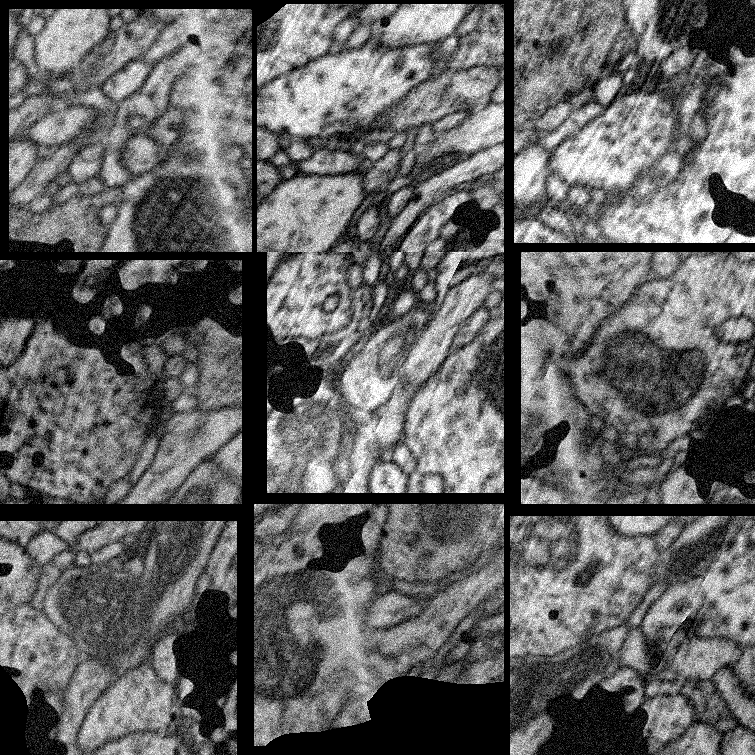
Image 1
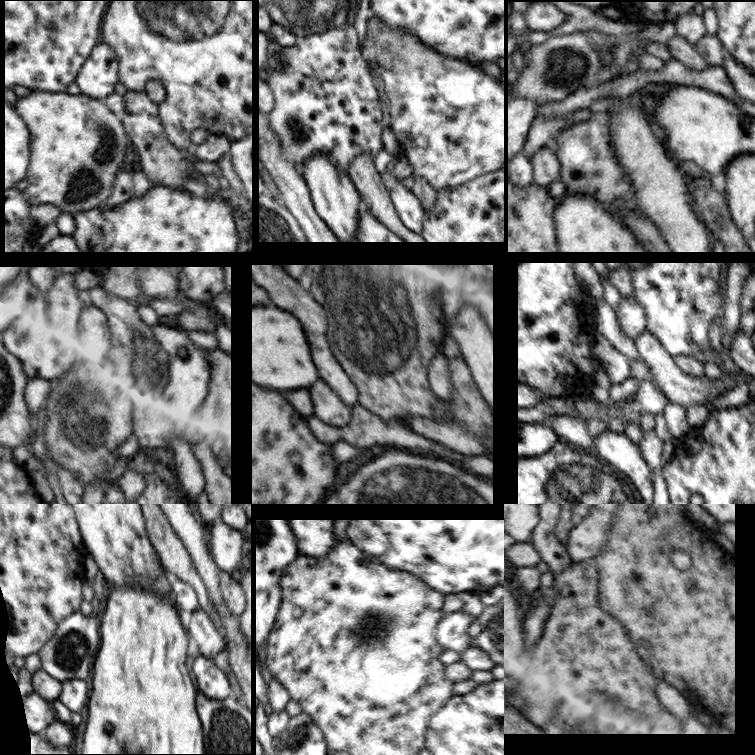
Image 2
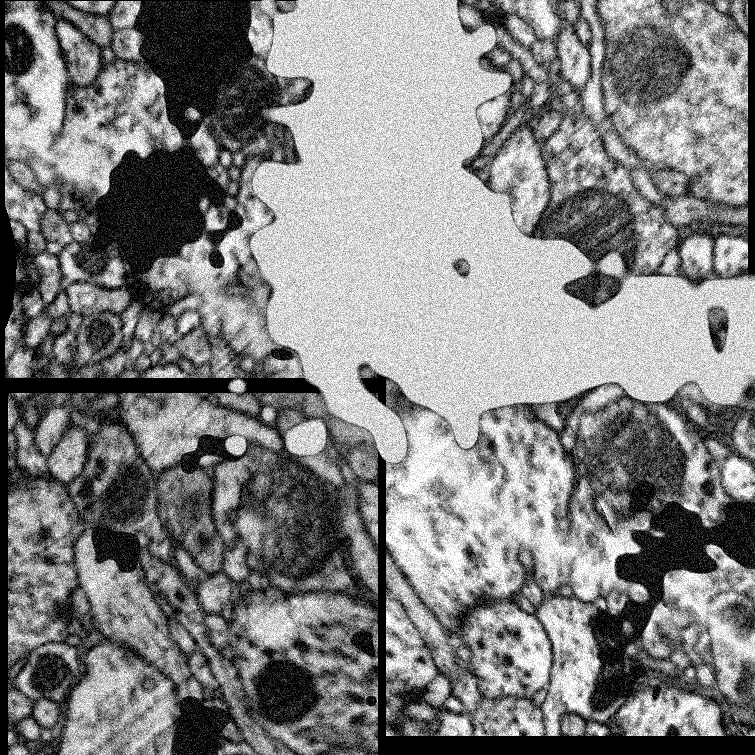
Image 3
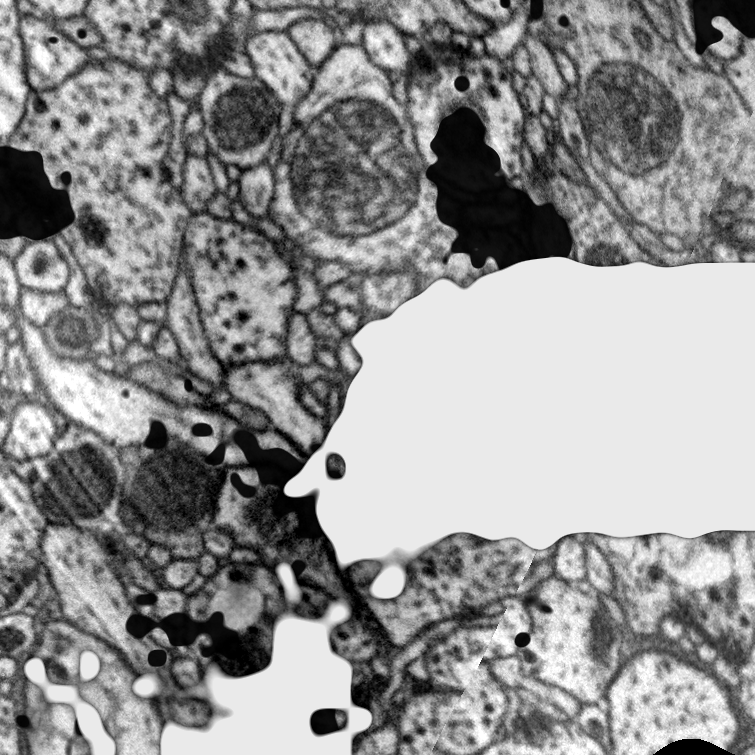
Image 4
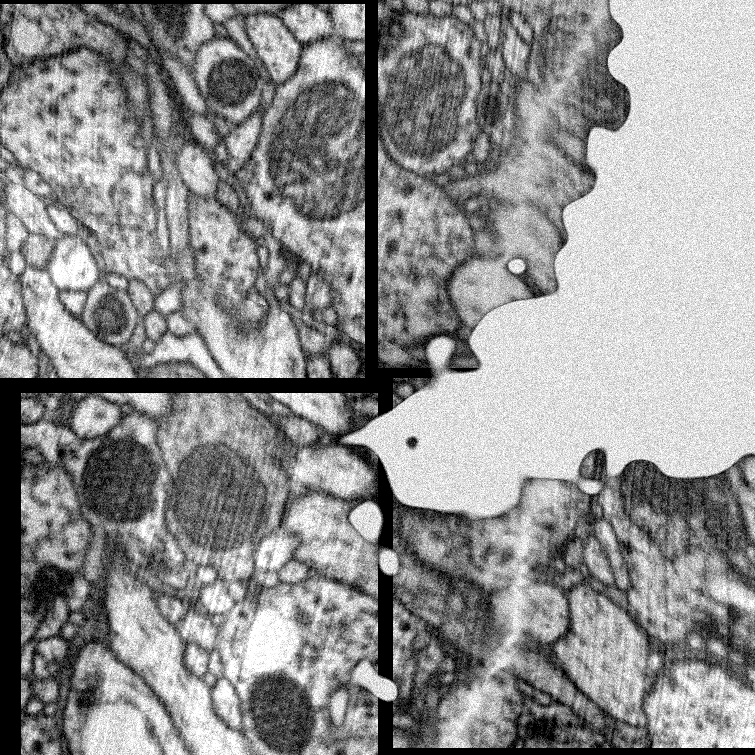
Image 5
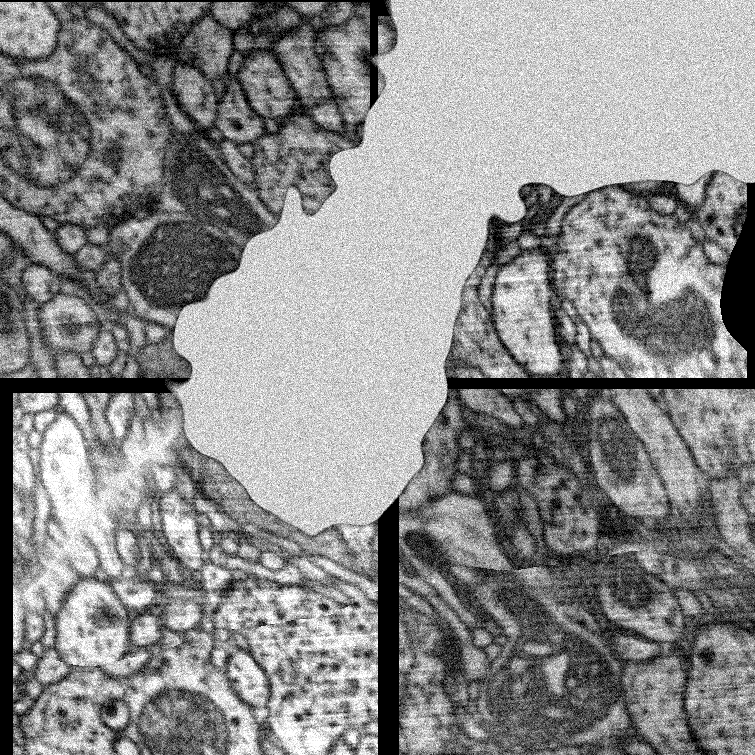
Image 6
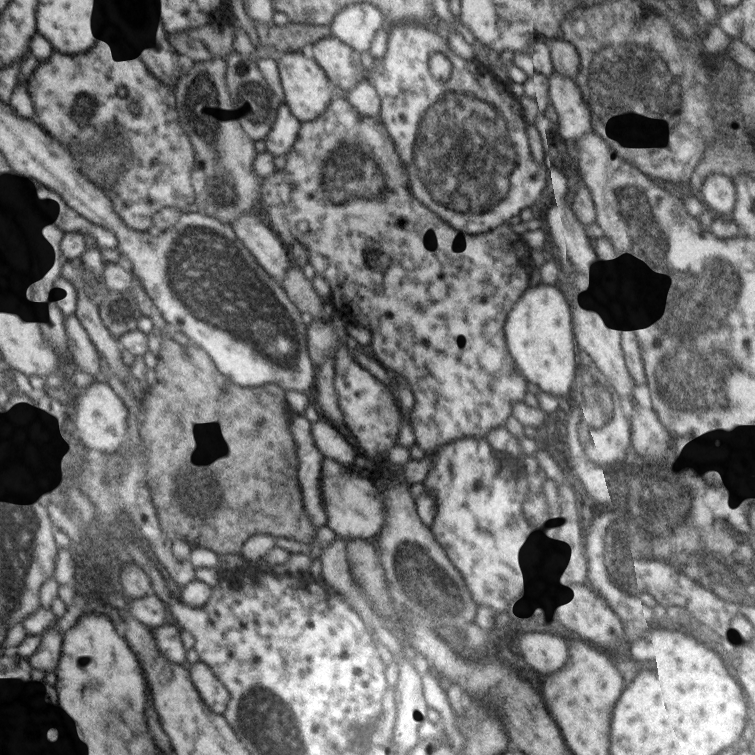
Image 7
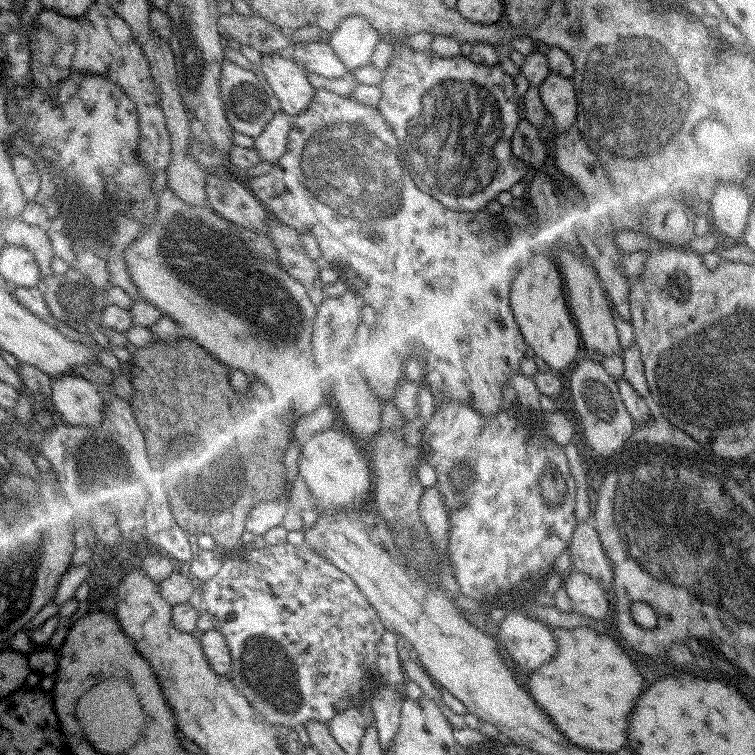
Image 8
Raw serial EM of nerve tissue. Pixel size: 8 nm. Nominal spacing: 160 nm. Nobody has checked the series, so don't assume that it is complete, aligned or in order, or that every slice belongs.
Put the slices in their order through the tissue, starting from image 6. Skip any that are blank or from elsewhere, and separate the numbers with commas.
6, 1, 7, 8, 5, 4, 3, 2

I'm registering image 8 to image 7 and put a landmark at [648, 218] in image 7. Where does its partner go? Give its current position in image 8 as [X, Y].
[652, 224]

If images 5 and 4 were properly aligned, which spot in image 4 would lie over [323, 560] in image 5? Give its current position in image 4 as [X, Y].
[276, 548]

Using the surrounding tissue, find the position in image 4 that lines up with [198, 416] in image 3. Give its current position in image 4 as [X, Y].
[173, 409]

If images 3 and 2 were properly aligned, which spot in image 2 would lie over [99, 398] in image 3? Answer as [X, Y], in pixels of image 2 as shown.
[585, 97]

